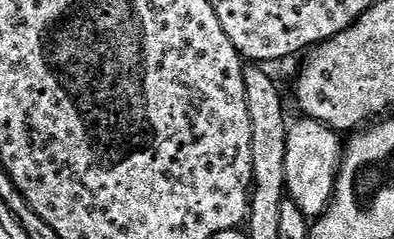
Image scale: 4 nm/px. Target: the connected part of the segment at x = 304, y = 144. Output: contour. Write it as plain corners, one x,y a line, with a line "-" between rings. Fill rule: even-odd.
301,119
289,126
287,131
287,151
284,155
284,175
289,200
304,211
307,219
317,219
326,212
334,197
338,178
338,168
342,166
344,152
339,134
327,127
322,121

